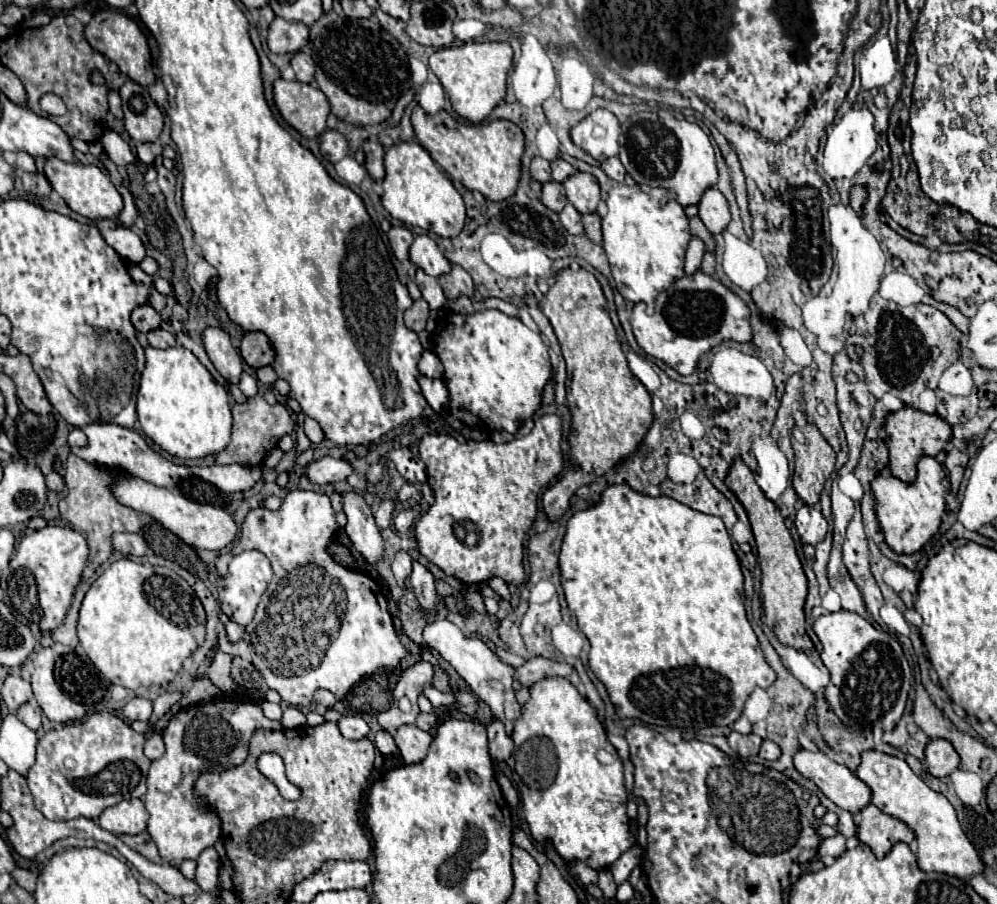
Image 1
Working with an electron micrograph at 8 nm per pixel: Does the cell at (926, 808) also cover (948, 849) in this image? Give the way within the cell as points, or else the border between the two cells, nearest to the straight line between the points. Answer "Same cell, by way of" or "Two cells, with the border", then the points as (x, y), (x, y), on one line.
Same cell, by way of (947, 820), (953, 844)

